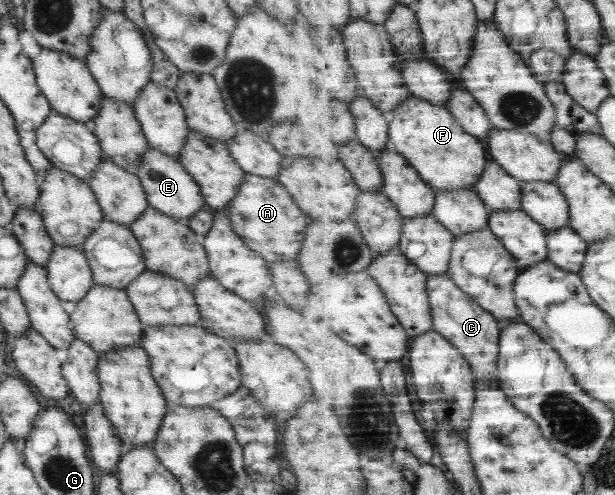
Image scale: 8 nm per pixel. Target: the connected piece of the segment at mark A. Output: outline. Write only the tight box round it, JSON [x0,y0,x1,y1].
[227,173,308,264]

